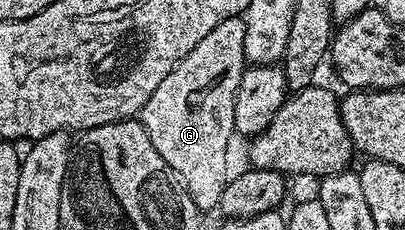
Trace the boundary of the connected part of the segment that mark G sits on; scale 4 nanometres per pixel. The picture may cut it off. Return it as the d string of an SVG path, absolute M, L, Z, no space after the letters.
M242 17L221 20L221 24L217 24L189 56L180 60L161 84L157 84L157 92L149 96L137 115L161 160L175 170L197 208L204 212L218 207L229 181L227 145L236 137L233 100L248 65L246 27Z

